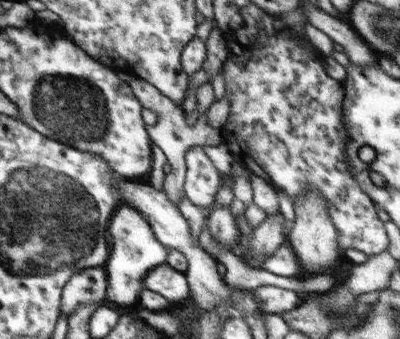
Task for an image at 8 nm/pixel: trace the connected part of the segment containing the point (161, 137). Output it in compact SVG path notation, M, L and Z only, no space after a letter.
M131 75L128 84L133 89L133 95L137 97L139 103L144 108L156 113L158 117L155 126L147 128L147 133L150 141L159 146L165 153L167 162L171 165L171 173L167 174L164 180L164 191L169 200L177 207L181 199L186 196L184 191L184 178L186 177L185 154L191 149L191 146L217 146L221 144L223 142L221 129L209 126L207 112L199 118L194 126L188 126L183 109L161 94L161 91L145 79Z

